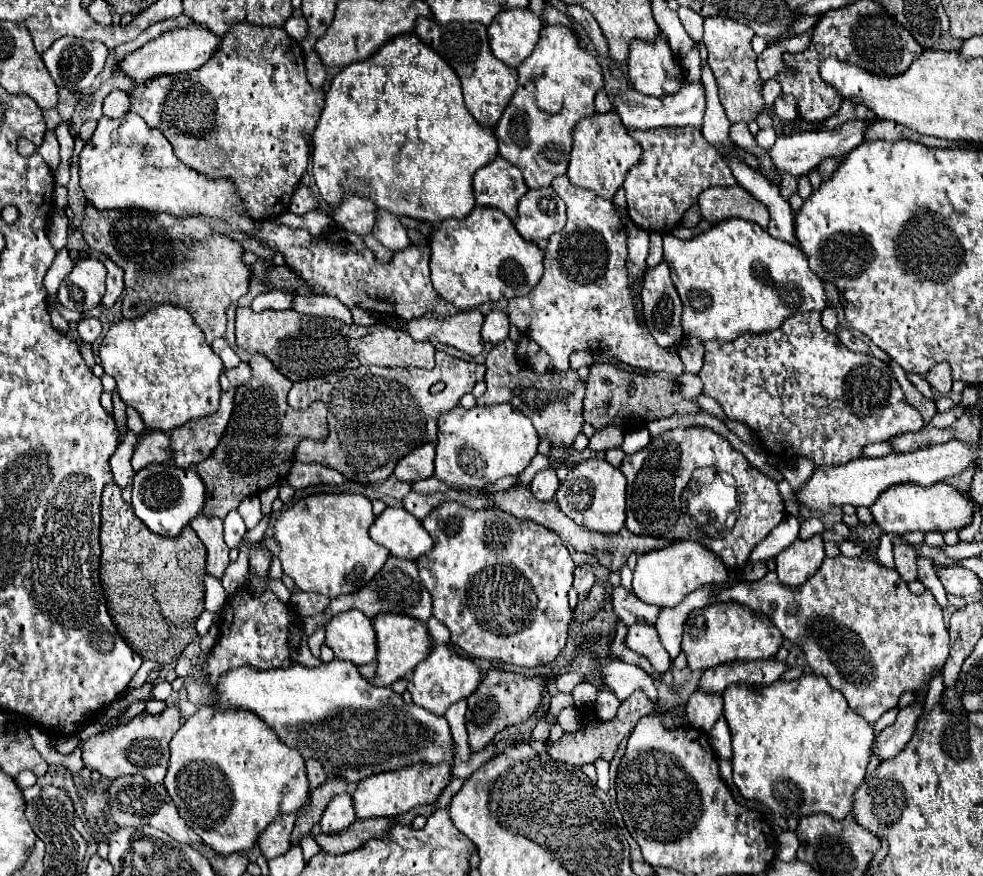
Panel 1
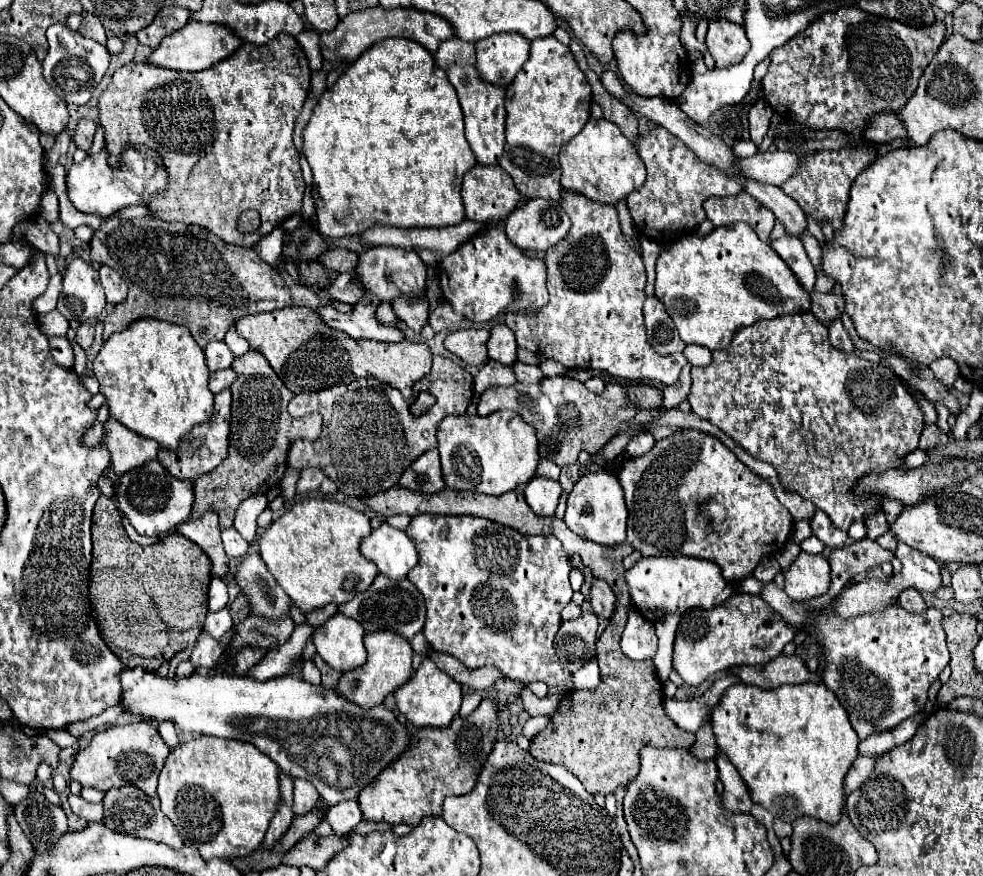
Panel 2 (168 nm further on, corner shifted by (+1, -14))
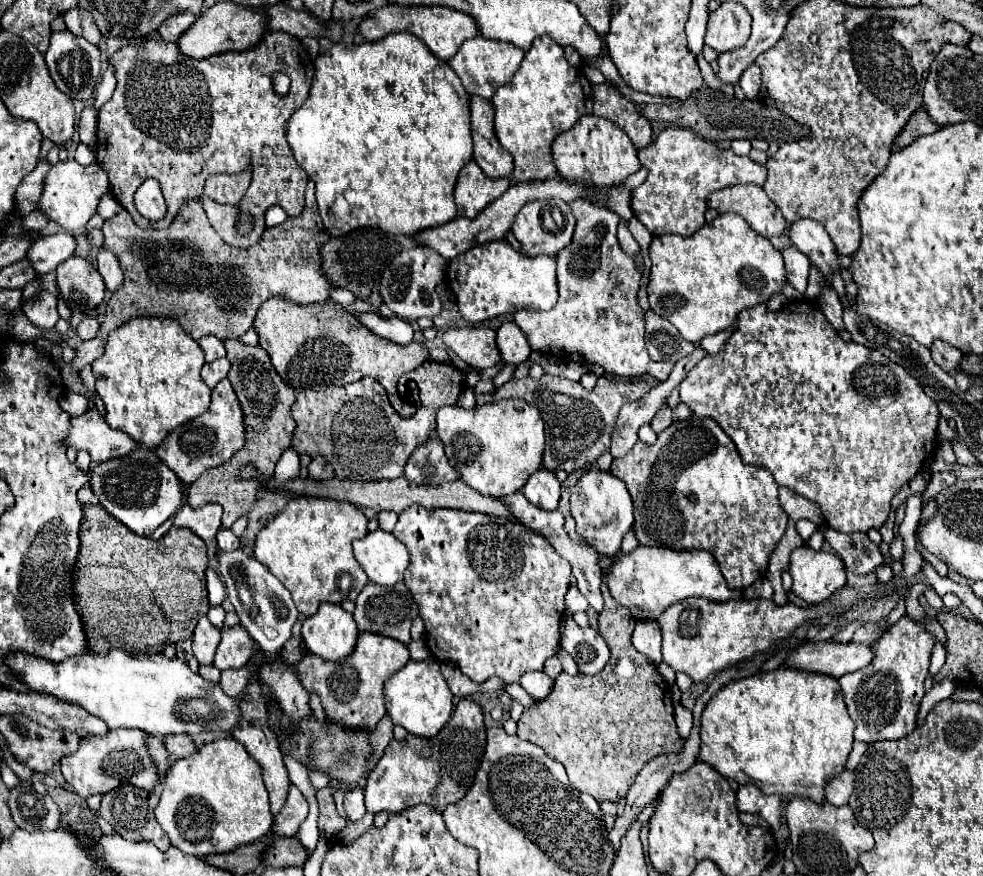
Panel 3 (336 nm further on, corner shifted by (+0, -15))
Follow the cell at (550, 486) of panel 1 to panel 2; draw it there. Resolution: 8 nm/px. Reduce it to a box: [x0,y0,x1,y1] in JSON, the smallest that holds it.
[525,477,561,517]

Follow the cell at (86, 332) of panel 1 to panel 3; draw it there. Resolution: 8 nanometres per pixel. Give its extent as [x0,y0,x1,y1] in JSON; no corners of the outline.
[78,318,100,340]

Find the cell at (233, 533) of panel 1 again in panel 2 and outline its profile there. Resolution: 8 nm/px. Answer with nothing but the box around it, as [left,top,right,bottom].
[221,527,249,559]

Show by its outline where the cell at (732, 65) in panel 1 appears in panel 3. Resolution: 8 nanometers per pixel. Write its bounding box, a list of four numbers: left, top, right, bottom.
[704,2,752,54]

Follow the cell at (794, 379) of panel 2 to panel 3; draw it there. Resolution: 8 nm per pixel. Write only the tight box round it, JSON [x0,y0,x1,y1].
[680,300,940,532]

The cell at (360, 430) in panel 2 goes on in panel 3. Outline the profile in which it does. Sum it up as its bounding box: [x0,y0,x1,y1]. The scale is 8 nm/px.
[292,360,466,480]

